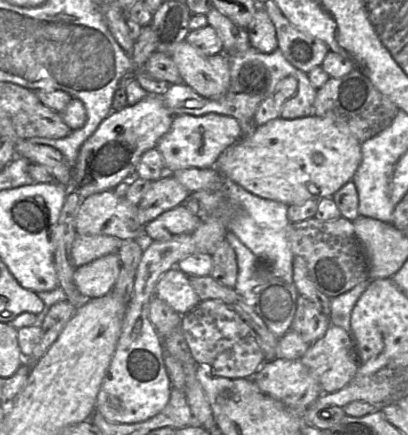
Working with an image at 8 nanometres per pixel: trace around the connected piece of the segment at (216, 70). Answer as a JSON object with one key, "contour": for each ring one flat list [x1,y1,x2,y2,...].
{"contour":[[187,41,179,43,171,54,182,82,200,96,220,99,227,93,231,76,226,54,204,55]]}

